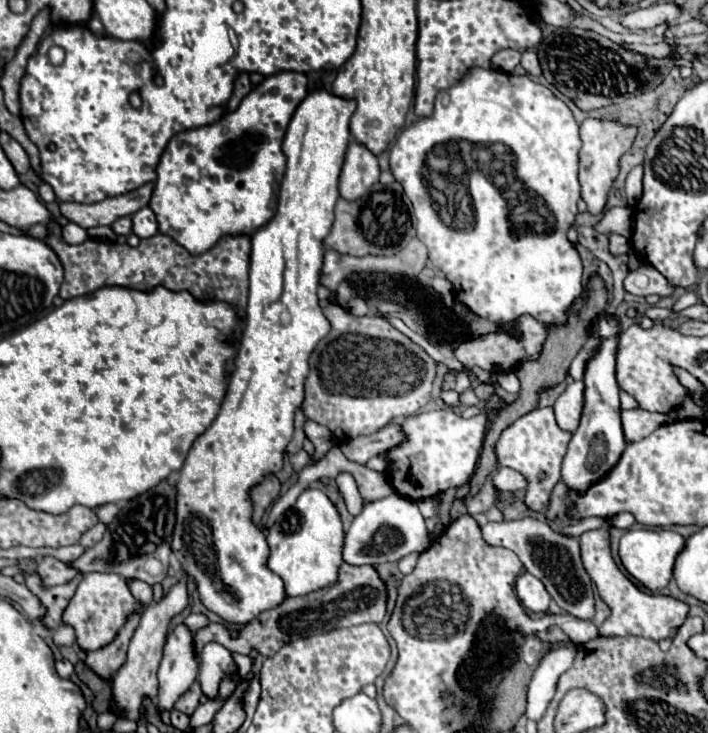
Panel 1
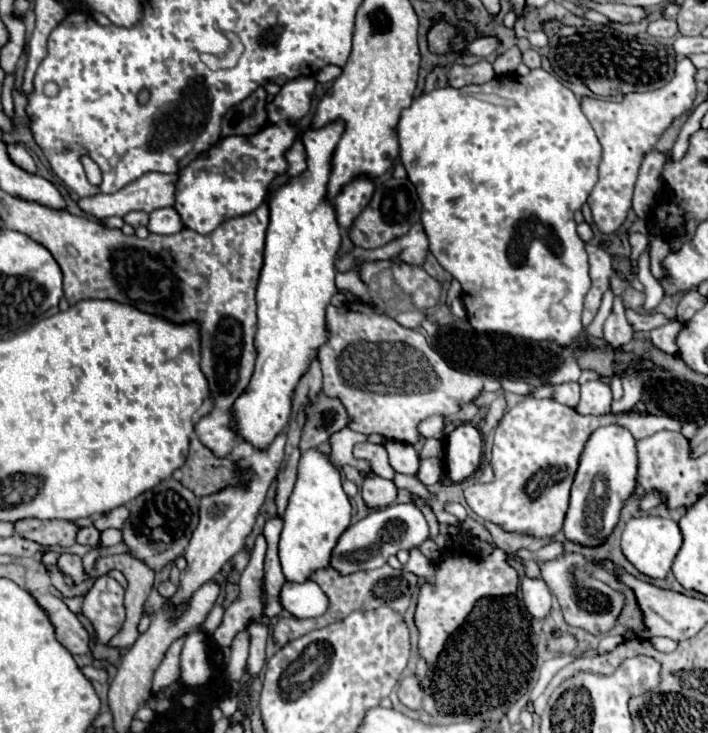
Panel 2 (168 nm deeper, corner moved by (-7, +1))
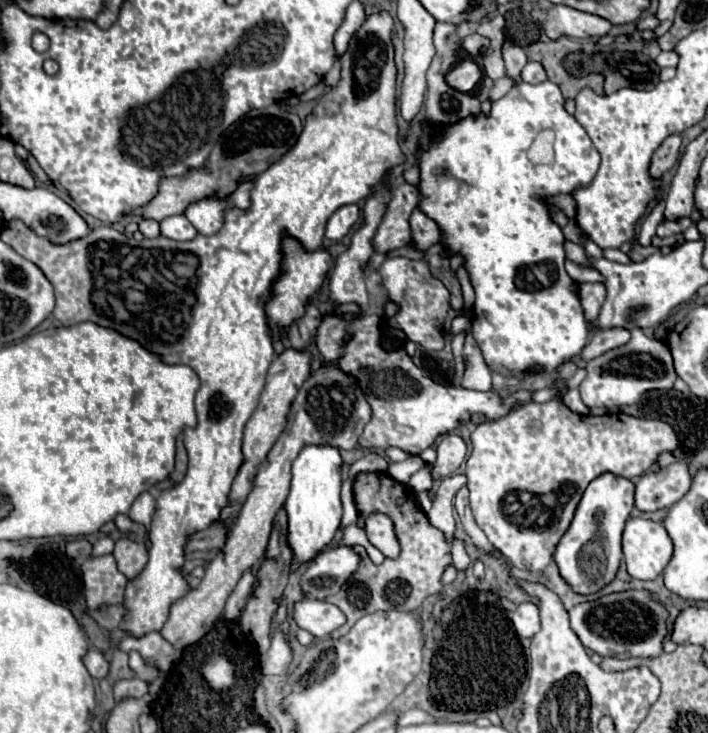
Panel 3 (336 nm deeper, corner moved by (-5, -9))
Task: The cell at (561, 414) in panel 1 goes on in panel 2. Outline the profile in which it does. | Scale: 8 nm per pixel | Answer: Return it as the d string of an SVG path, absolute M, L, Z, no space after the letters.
M588 380L580 388L582 388L582 398L580 398L580 404L576 406L576 410L580 414L596 414L598 416L598 414L610 412L610 404L612 404L610 384L602 382L602 380Z

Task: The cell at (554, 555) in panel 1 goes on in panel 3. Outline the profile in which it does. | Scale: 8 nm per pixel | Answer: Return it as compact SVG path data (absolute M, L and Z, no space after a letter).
M628 590L602 596L594 602L582 602L570 612L570 626L580 642L600 656L660 656L662 640L668 636L666 610L644 590Z

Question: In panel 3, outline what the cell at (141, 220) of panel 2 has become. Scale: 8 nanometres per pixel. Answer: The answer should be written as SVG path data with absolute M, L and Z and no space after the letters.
M140 220L138 230L146 236L146 238L158 238L160 236L160 228L156 220Z

